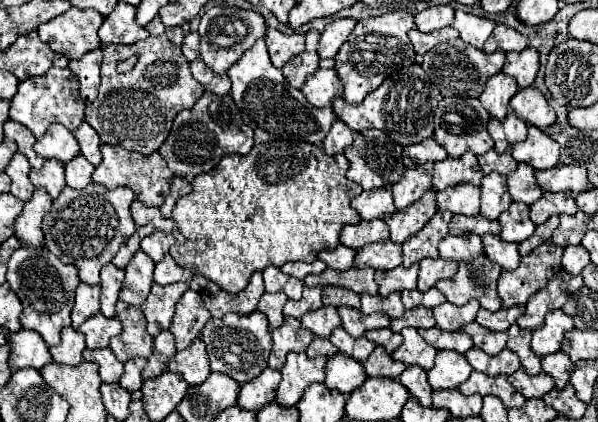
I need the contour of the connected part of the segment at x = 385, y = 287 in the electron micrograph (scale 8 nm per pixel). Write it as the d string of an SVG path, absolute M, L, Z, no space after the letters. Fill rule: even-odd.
M411 265L409 269L405 267L397 267L391 271L375 271L375 281L379 285L379 295L387 297L393 291L403 291L403 289L417 289L417 273L419 273L419 265Z

